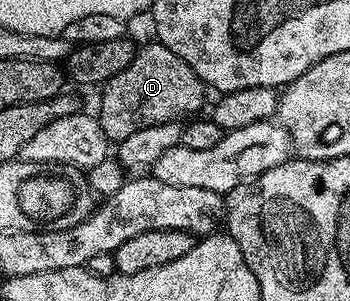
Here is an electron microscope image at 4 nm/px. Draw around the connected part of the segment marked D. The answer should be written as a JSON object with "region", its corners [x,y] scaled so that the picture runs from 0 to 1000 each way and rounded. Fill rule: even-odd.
{"region":[[[429,136],[417,156],[391,156],[386,189],[351,243],[329,243],[311,276],[297,279],[289,316],[283,392],[294,442],[314,468],[343,468],[443,415],[529,402],[560,385],[586,342],[591,292],[574,259],[523,203],[500,189],[489,163],[463,143]]]}

